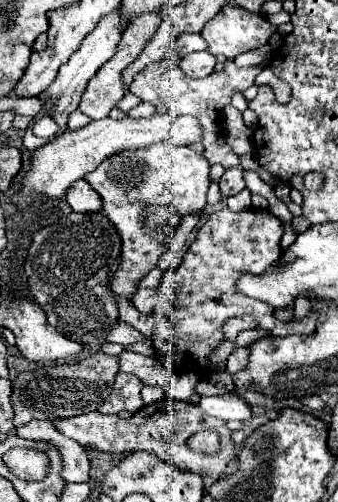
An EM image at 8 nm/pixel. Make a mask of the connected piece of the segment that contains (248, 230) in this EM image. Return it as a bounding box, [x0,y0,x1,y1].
[151,209,320,375]

